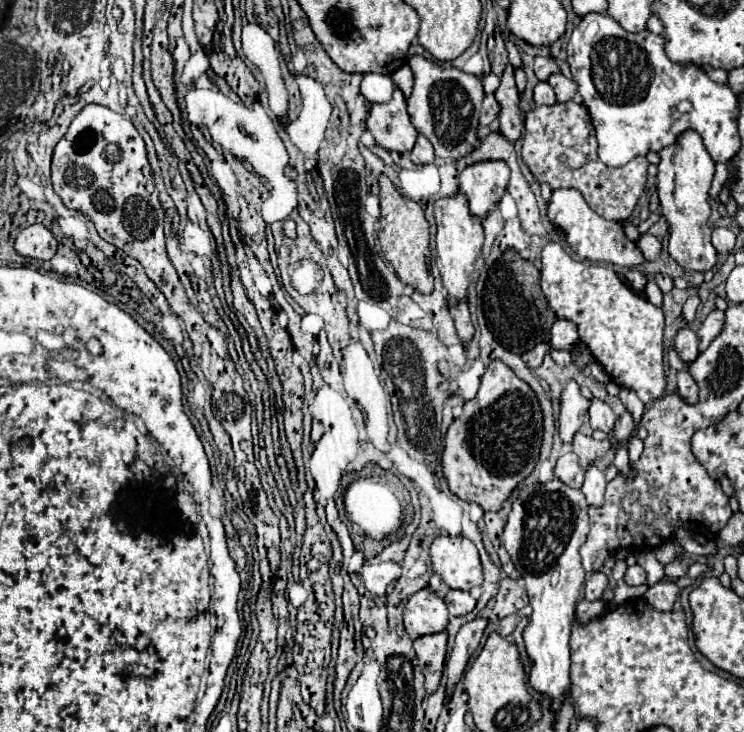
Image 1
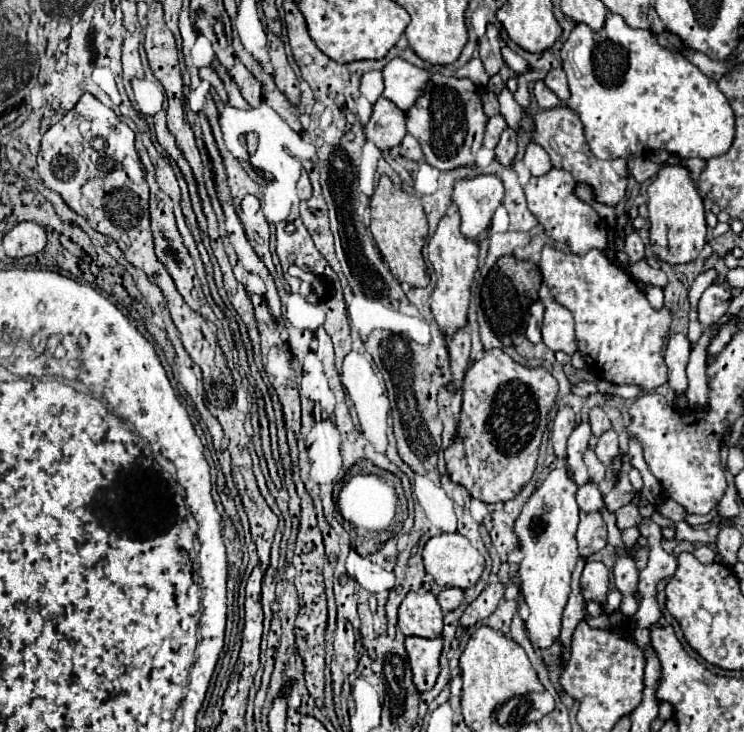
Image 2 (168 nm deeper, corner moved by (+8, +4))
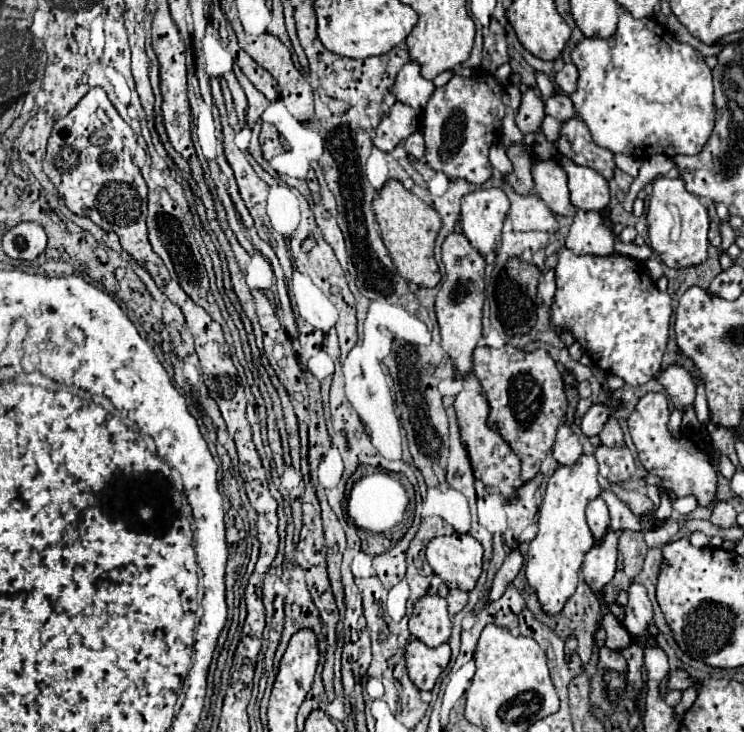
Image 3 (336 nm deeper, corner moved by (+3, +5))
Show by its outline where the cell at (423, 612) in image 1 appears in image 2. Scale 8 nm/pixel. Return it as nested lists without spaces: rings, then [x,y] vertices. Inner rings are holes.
[[[409,592],[399,606],[399,628],[405,636],[441,636],[443,614],[437,598],[431,592]]]

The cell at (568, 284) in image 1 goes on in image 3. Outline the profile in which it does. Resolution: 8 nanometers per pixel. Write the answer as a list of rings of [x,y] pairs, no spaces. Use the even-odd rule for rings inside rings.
[[[562,249],[558,253],[556,265],[556,287],[556,297],[550,307],[550,327],[552,331],[570,327],[576,341],[584,347],[594,365],[598,365],[608,375],[622,377],[628,385],[644,385],[662,369],[662,355],[666,351],[670,331],[672,299],[668,293],[658,291],[642,261],[618,253],[608,257],[596,257],[574,255],[570,249]]]

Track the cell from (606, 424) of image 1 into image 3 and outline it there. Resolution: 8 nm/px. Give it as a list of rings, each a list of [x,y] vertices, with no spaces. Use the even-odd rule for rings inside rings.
[[[610,417],[602,429],[602,433],[598,435],[602,439],[602,445],[624,445],[624,439],[622,439],[622,429],[618,425],[618,421],[614,417]]]

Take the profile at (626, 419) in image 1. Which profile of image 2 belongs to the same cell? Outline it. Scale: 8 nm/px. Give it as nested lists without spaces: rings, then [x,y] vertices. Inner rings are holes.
[[[609,430],[599,438],[599,442],[595,446],[595,454],[597,454],[599,462],[603,462],[603,466],[611,466],[615,460],[619,460],[619,444],[617,444],[615,430]]]

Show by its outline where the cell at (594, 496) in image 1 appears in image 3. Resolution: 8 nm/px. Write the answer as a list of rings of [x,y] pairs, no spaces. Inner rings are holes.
[[[596,497],[588,503],[586,507],[586,519],[588,519],[588,525],[590,525],[590,531],[592,535],[598,539],[604,535],[606,527],[610,525],[610,515],[608,515],[608,507],[604,503],[602,497]]]

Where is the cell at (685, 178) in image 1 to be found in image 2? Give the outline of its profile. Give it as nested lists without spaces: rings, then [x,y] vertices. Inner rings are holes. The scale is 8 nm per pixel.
[[[663,166],[647,188],[649,208],[649,242],[655,256],[667,264],[693,262],[705,246],[705,210],[703,198],[689,172],[683,166]]]

